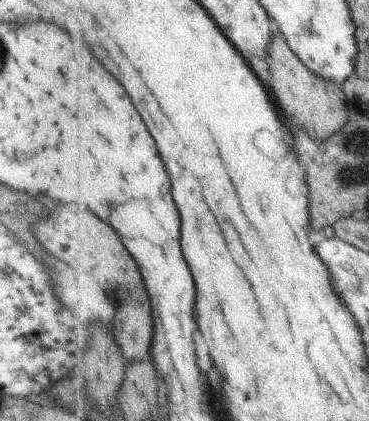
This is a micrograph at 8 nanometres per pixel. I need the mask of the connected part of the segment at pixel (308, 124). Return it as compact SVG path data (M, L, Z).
M283 33L277 34L271 42L271 52L265 56L272 71L272 90L275 91L276 102L284 108L284 114L301 130L309 132L315 140L331 140L337 132L351 122L351 103L344 87L327 78L315 74L298 55Z

